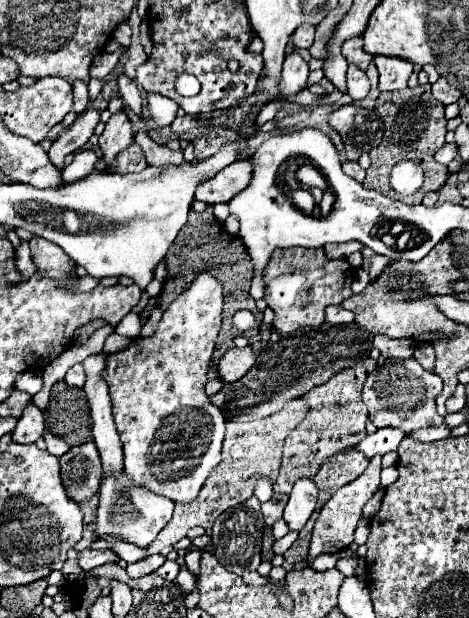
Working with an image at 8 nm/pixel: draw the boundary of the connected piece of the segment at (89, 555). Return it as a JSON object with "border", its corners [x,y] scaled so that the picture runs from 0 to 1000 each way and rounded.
{"border":[[[183,887],[183,890],[175,890],[166,896],[166,916],[179,926],[192,926],[192,922],[217,916],[217,913],[247,909],[247,906],[252,906],[252,900],[243,893],[235,893],[235,890],[192,890],[192,887]]]}

